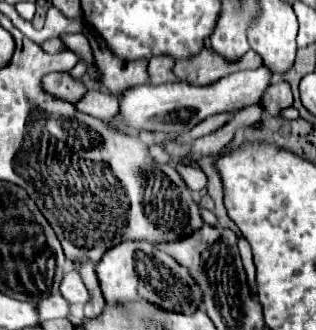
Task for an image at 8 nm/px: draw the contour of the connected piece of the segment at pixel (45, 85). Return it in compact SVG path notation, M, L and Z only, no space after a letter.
M52 72L52 74L46 74L42 78L42 90L54 98L60 98L60 100L70 100L70 102L78 102L84 94L86 94L86 88L70 78L68 74L58 74L58 72Z

